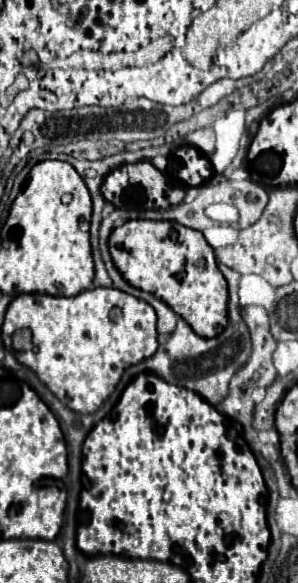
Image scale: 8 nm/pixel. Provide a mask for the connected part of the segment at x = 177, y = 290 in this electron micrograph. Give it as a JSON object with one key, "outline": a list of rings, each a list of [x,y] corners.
{"outline":[[[129,220],[111,232],[109,252],[131,286],[161,298],[201,338],[215,338],[227,326],[227,282],[201,232],[177,222]]]}

